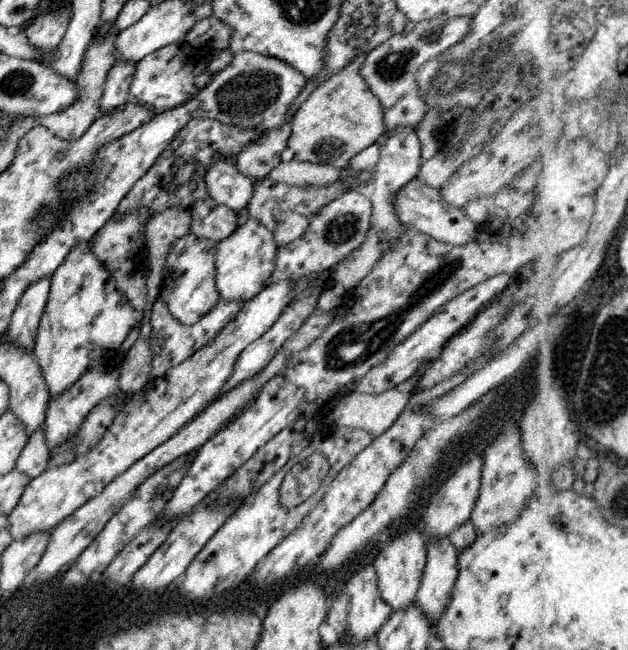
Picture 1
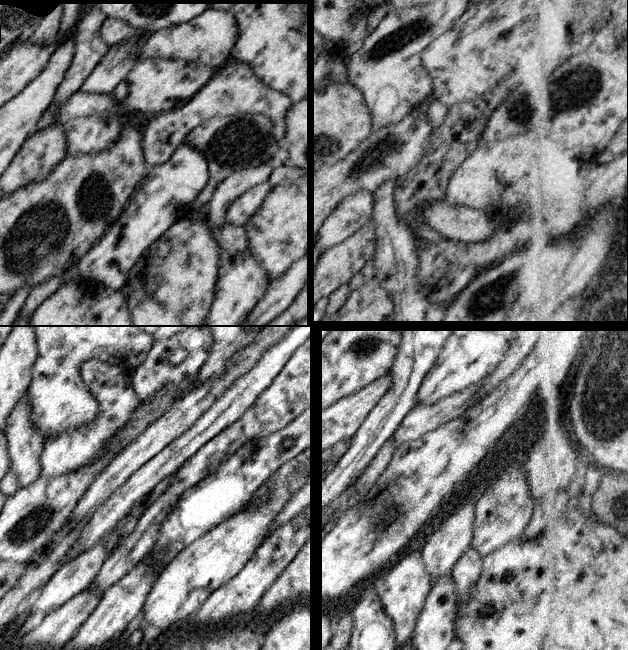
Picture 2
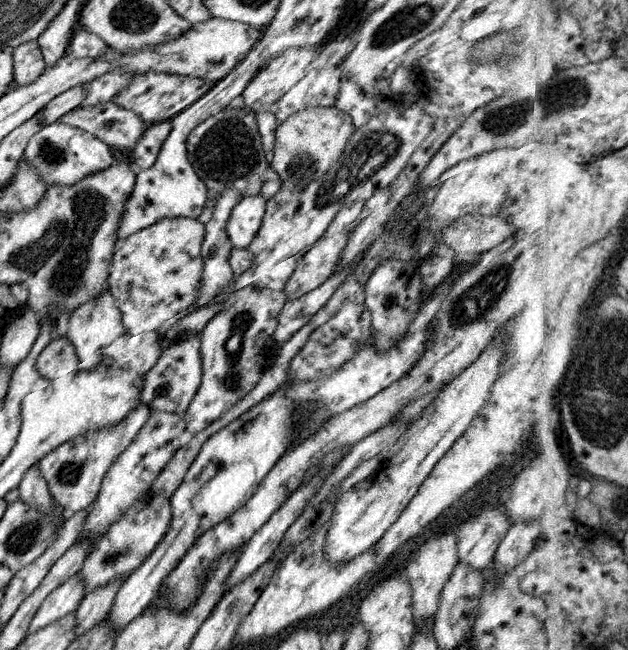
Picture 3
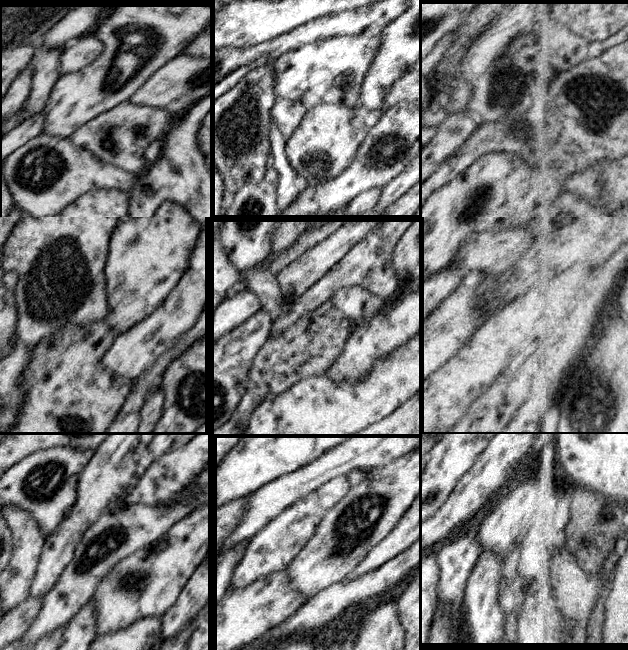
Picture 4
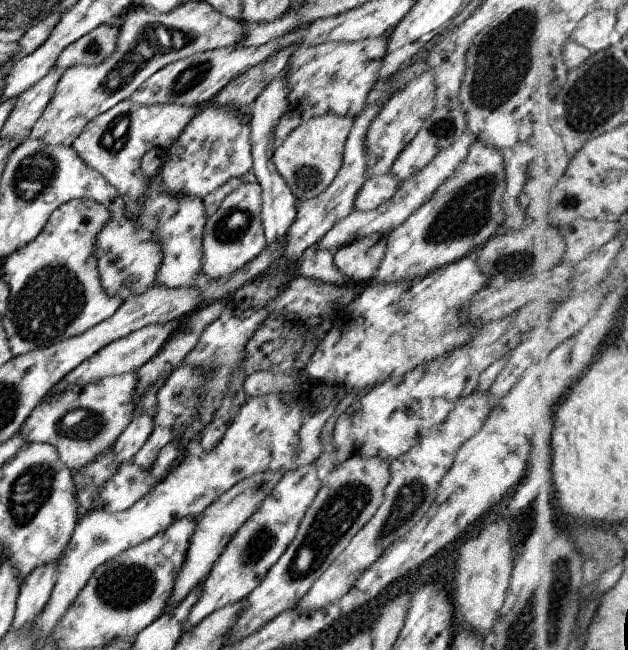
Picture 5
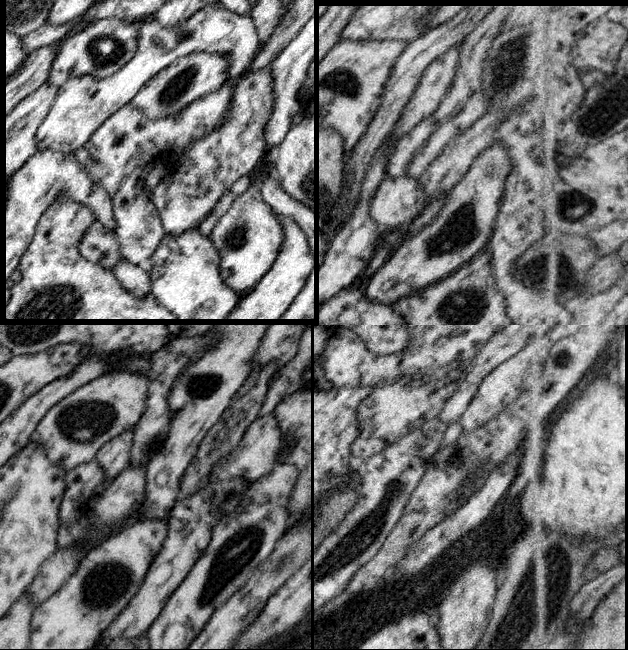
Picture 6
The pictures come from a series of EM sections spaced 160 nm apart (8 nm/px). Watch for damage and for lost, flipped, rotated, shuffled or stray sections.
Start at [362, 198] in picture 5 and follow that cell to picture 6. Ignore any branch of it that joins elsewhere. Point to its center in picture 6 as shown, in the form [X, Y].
[395, 201]

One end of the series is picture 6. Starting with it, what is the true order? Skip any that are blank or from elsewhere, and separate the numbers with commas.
6, 5, 4, 3, 2, 1

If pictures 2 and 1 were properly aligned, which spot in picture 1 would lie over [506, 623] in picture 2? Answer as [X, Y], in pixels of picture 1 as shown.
[499, 623]

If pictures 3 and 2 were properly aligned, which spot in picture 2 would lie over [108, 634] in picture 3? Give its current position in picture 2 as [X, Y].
[92, 637]

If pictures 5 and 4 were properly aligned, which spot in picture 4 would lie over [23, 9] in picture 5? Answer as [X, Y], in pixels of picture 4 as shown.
[8, 24]

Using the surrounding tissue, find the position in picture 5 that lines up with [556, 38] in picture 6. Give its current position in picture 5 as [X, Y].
[555, 24]

